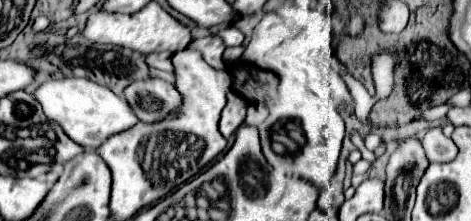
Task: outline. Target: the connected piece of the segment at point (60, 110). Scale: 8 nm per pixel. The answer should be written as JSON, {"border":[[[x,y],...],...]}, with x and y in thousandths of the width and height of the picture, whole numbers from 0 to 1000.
{"border":[[[187,353],[102,362],[72,407],[72,434],[85,462],[93,516],[106,543],[119,543],[132,588],[183,679],[204,679],[221,633],[280,579],[293,552],[268,452],[251,443],[234,398],[221,398]]]}

